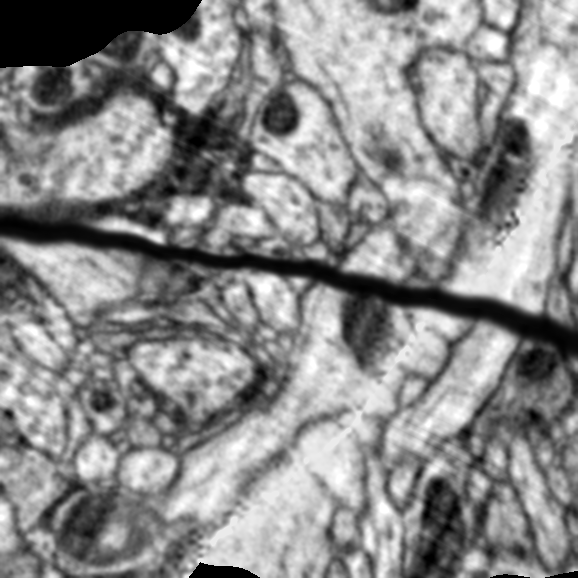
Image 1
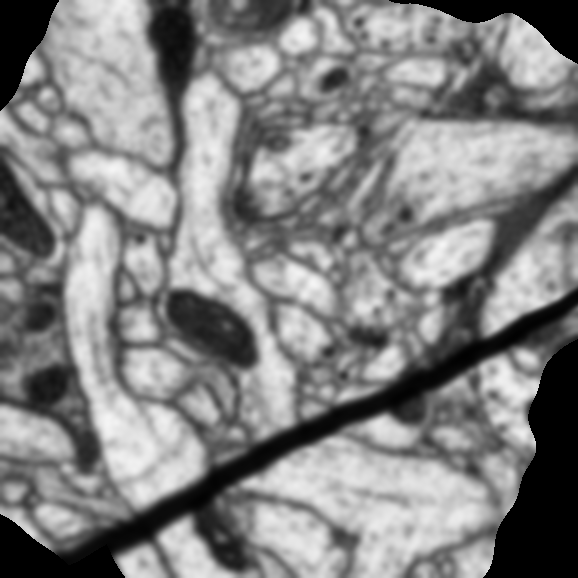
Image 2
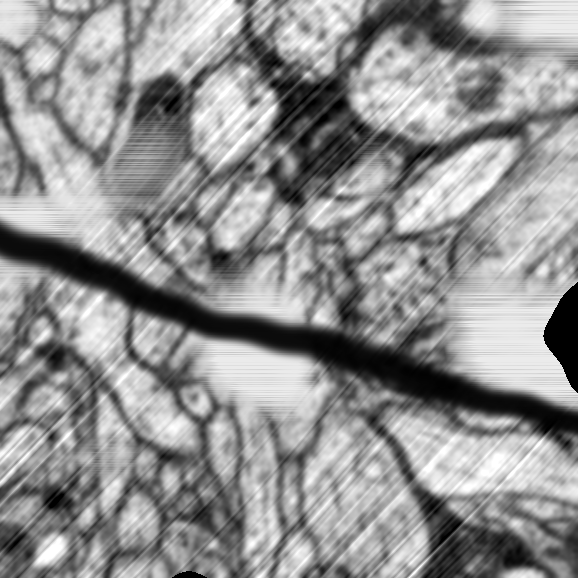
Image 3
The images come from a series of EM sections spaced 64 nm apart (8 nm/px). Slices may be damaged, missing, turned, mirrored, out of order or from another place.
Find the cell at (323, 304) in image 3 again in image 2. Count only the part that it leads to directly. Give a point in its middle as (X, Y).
(319, 259)

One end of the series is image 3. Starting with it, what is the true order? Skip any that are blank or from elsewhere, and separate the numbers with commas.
3, 1, 2

